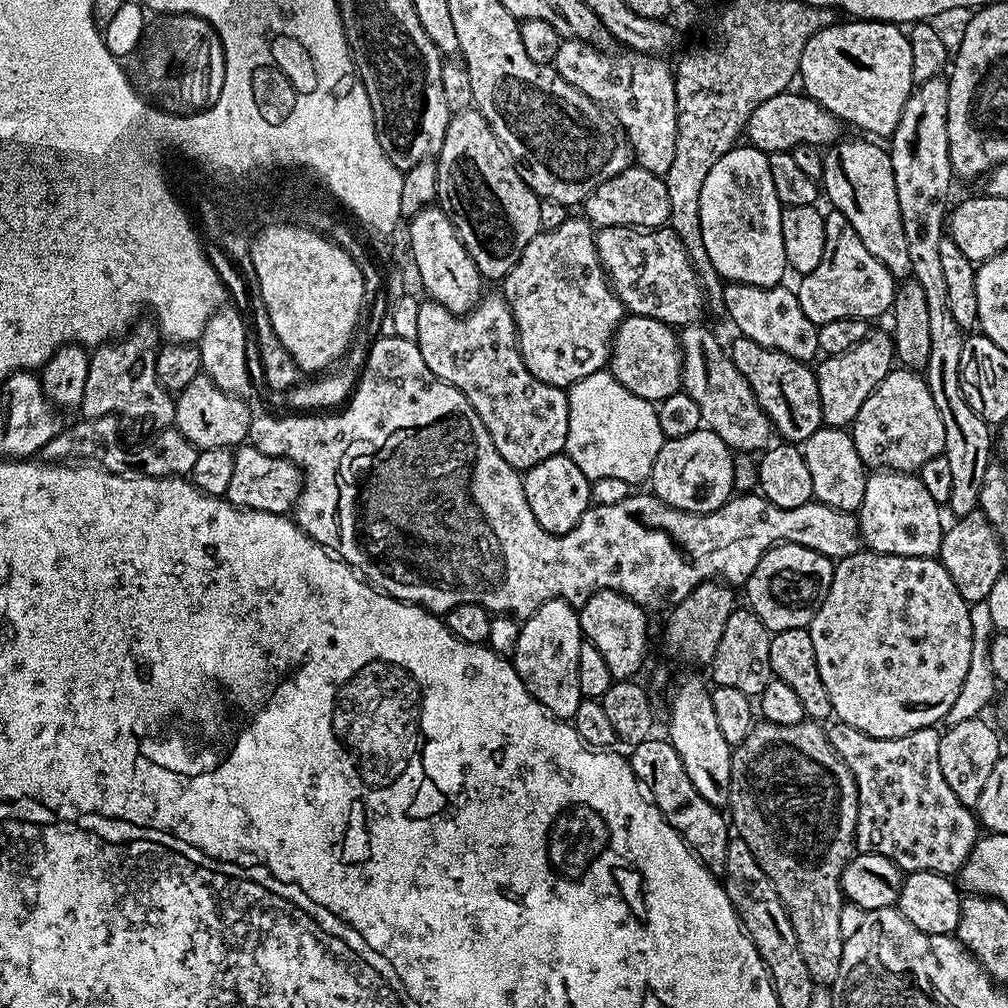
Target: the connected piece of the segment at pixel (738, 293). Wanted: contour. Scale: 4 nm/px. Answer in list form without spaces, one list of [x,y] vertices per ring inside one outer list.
[[[725,283],[723,311],[728,312],[733,326],[736,327],[735,331],[750,338],[750,342],[758,342],[758,346],[790,354],[790,358],[798,358],[805,362],[815,361],[821,355],[818,342],[819,327],[810,322],[810,318],[806,318],[802,302],[798,302],[795,291],[791,287],[784,287],[783,283],[774,286]]]

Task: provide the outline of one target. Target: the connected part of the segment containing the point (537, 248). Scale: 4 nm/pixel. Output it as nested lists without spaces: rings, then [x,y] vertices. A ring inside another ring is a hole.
[[[570,218],[566,222],[562,222],[562,226],[558,226],[554,230],[550,230],[549,232],[540,231],[528,243],[526,250],[522,250],[522,258],[518,258],[518,262],[510,269],[502,281],[502,295],[504,301],[510,306],[510,310],[514,316],[516,337],[520,343],[522,362],[526,362],[526,370],[530,370],[530,374],[534,374],[534,378],[538,378],[538,382],[546,382],[550,386],[565,390],[577,384],[582,378],[601,371],[609,363],[612,354],[612,336],[616,332],[616,327],[620,325],[621,320],[626,315],[624,303],[613,292],[612,285],[608,283],[608,276],[604,273],[603,266],[600,265],[600,259],[596,253],[596,232],[593,225],[587,219],[579,219]]]

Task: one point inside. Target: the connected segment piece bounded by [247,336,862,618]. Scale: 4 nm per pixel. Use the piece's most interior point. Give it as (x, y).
(402, 483)

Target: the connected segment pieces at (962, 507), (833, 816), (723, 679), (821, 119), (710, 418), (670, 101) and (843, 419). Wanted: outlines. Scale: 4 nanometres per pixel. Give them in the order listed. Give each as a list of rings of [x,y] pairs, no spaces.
[[[939,75],[925,84],[915,85],[906,98],[906,106],[902,106],[902,118],[898,118],[892,131],[892,148],[887,149],[887,154],[894,170],[894,190],[898,190],[898,210],[902,214],[902,231],[906,234],[906,247],[910,253],[910,276],[922,286],[926,294],[926,310],[930,314],[930,362],[922,369],[922,375],[946,430],[942,454],[946,462],[950,462],[947,507],[952,508],[953,517],[959,518],[977,511],[978,490],[982,490],[982,478],[986,478],[986,470],[994,456],[994,432],[988,421],[972,409],[970,402],[966,402],[966,394],[962,394],[960,367],[966,332],[958,326],[958,322],[954,322],[950,302],[946,302],[941,257],[942,242],[946,239],[946,207],[943,200],[947,198],[954,181],[947,121],[947,79]]]
[[[807,718],[799,720],[797,724],[756,722],[746,734],[746,738],[742,738],[742,742],[732,749],[730,798],[726,805],[727,811],[730,813],[731,827],[734,829],[735,835],[741,836],[746,842],[746,846],[750,846],[750,854],[754,854],[758,866],[762,866],[762,874],[766,874],[766,878],[770,878],[774,890],[778,890],[778,898],[782,898],[782,906],[790,918],[790,926],[794,926],[794,938],[798,938],[798,951],[801,952],[802,959],[806,961],[806,970],[810,970],[810,978],[818,986],[831,986],[838,978],[838,970],[842,966],[842,950],[845,941],[842,938],[841,915],[842,906],[846,901],[844,891],[840,889],[840,879],[842,870],[857,851],[856,822],[859,805],[854,776],[850,774],[850,770],[842,762],[842,758],[836,753],[834,746],[830,746],[828,733],[823,723]]]
[[[747,606],[737,607],[730,618],[726,618],[726,630],[722,630],[718,650],[714,650],[710,665],[713,680],[711,683],[717,688],[730,686],[733,690],[742,690],[742,694],[759,698],[762,690],[766,690],[766,686],[774,678],[770,670],[771,637],[772,633],[756,612]]]
[[[789,90],[782,94],[774,94],[774,98],[766,98],[762,106],[750,114],[746,129],[746,140],[759,152],[791,152],[793,148],[803,144],[831,146],[841,139],[841,121],[836,119],[818,102],[805,96],[803,91]]]
[[[704,322],[683,325],[678,335],[682,354],[680,383],[683,392],[694,398],[701,425],[718,434],[722,442],[726,442],[729,448],[739,453],[756,454],[767,449],[774,436],[772,423],[758,406],[758,398],[754,398],[750,382],[746,382],[746,378],[738,374],[738,366],[734,366],[725,345],[724,348],[720,345],[719,338]]]
[[[561,40],[554,61],[556,73],[566,78],[566,82],[570,82],[574,90],[582,90],[586,98],[590,98],[610,113],[613,121],[624,131],[628,145],[632,147],[635,163],[639,167],[650,170],[655,176],[664,177],[674,162],[674,142],[678,138],[676,78],[673,65],[667,64],[665,57],[660,54],[620,50],[617,56],[611,56],[608,52],[599,52],[596,47],[595,43],[586,40]]]
[[[872,330],[853,348],[825,355],[815,365],[818,398],[822,398],[822,418],[827,427],[847,429],[856,421],[862,402],[866,402],[866,398],[870,398],[870,394],[874,394],[878,385],[894,371],[895,354],[891,331]]]

